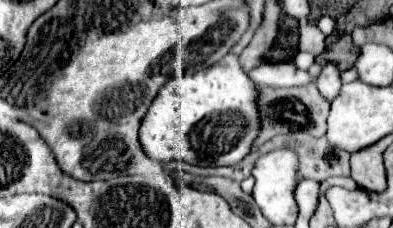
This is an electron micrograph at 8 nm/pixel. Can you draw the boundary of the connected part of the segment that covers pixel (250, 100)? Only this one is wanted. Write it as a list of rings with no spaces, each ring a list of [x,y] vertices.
[[[227,54],[207,70],[169,80],[143,118],[139,140],[143,150],[159,162],[185,160],[197,166],[233,166],[251,152],[257,132],[261,132],[257,86],[241,70],[237,54]]]

